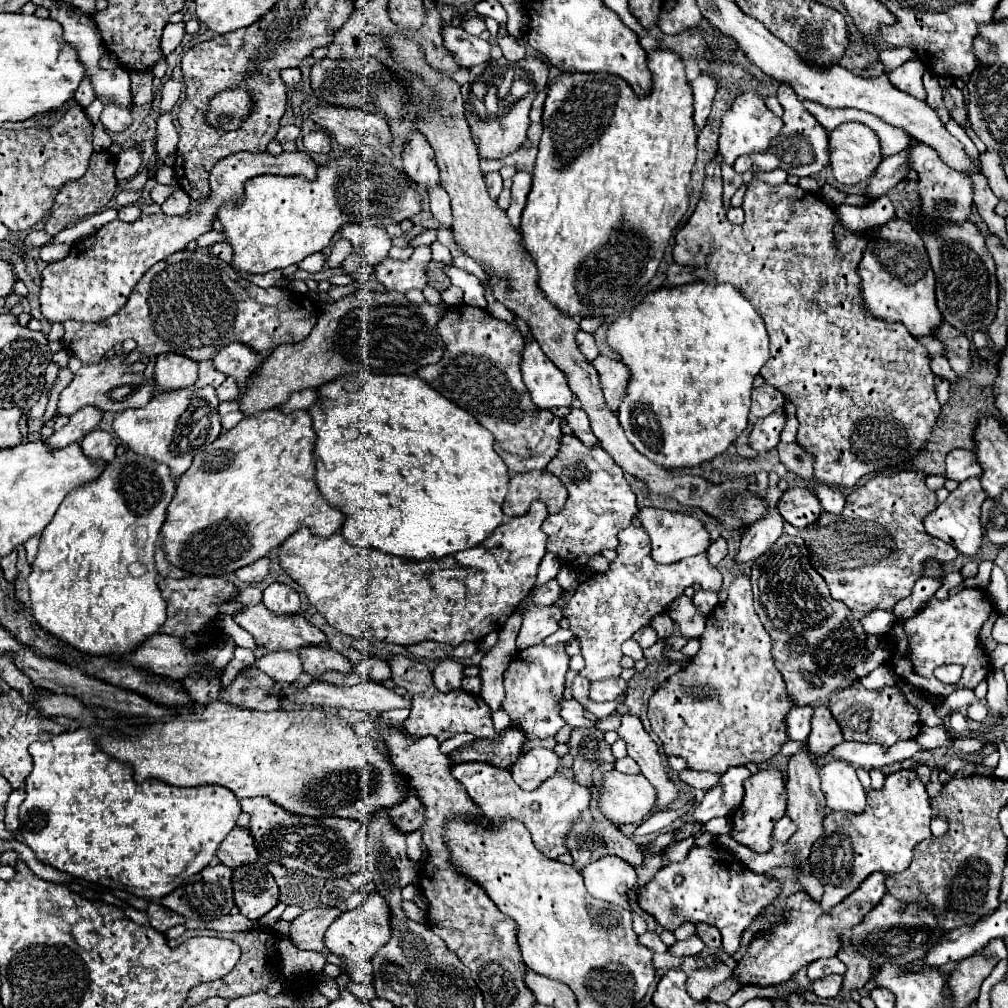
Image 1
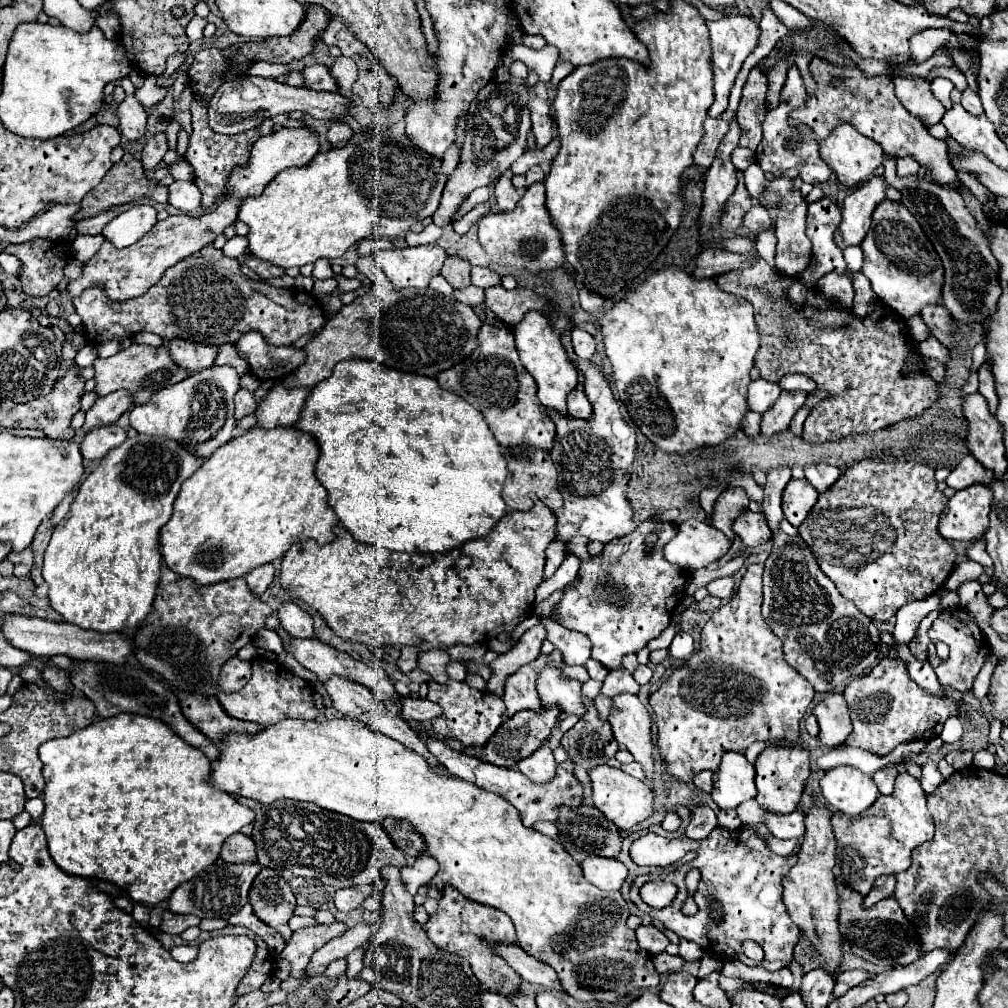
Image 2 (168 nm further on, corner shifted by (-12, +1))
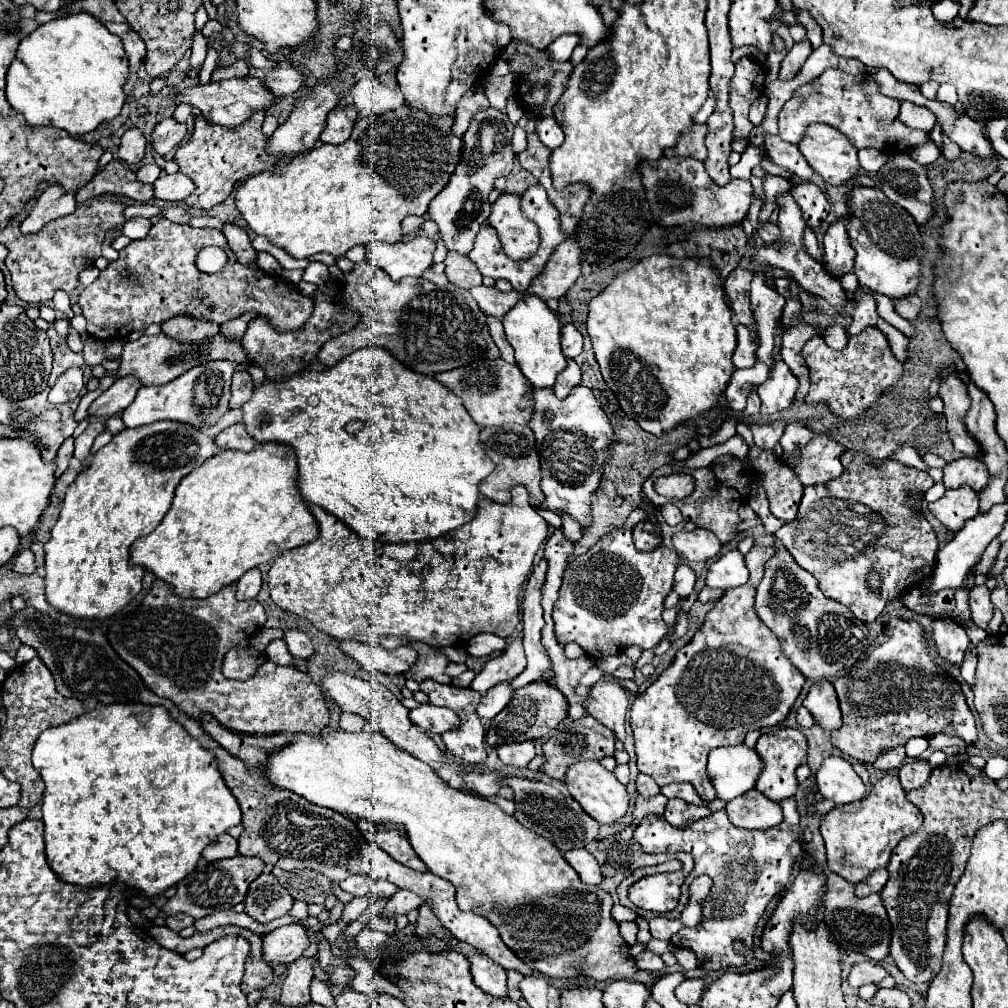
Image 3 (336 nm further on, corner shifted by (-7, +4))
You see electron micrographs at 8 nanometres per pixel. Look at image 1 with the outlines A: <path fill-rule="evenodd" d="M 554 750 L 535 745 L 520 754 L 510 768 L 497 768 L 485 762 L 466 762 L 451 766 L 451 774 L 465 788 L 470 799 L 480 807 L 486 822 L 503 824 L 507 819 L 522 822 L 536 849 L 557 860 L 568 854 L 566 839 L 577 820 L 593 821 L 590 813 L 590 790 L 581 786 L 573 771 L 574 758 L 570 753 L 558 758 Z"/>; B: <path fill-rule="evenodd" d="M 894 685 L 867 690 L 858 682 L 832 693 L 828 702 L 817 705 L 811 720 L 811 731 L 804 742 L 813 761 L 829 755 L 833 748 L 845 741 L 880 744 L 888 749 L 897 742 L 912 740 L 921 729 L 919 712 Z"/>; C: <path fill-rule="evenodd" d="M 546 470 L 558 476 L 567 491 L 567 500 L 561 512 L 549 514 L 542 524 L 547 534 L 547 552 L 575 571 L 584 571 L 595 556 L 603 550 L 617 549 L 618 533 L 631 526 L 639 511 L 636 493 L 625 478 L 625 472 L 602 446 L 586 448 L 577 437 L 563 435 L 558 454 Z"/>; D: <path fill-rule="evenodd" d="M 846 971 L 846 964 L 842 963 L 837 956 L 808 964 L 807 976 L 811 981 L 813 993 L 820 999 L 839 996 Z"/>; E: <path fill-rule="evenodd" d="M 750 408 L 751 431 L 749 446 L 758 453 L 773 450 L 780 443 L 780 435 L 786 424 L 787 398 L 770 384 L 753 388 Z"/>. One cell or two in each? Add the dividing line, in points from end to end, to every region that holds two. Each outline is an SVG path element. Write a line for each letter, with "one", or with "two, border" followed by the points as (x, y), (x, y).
A: two, border (560, 758), (554, 773), (533, 789), (526, 790), (516, 783), (510, 774), (510, 768)
B: two, border (826, 703), (836, 722), (845, 740)
C: one
D: two, border (842, 977), (839, 974), (828, 974), (811, 981)
E: two, border (784, 409), (779, 408), (768, 415), (752, 420)

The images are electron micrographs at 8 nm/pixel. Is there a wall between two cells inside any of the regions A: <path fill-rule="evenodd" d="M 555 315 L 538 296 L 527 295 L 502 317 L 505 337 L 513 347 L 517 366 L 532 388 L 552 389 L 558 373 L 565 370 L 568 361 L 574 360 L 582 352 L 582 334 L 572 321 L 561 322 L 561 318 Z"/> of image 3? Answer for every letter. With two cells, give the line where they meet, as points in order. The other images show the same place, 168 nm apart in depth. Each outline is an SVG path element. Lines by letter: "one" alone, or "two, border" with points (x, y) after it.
A: two, border (563, 322), (559, 332), (559, 345), (562, 354), (568, 360)

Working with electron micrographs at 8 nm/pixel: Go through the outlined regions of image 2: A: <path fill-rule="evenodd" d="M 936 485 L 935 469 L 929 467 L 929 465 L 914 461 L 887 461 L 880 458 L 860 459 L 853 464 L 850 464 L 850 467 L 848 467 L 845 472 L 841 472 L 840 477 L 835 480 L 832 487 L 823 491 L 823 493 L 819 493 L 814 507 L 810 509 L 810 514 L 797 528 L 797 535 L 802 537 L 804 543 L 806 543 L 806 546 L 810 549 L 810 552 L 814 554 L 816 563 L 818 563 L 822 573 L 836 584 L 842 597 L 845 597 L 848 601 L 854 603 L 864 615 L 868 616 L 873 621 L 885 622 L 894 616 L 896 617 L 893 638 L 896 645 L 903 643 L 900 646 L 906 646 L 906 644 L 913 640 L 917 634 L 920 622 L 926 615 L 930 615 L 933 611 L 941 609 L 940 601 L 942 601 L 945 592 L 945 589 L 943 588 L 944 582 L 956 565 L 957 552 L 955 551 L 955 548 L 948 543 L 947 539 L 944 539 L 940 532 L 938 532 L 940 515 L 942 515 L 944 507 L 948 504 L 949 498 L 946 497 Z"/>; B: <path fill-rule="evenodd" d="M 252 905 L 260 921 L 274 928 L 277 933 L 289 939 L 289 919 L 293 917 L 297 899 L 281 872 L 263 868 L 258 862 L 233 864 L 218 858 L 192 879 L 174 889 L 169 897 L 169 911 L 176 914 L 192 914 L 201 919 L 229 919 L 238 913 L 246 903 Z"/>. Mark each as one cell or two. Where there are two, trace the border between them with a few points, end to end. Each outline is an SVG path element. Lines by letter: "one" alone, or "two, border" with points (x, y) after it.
A: two, border (942, 589), (926, 598), (907, 602), (895, 615)
B: two, border (262, 867), (250, 885), (248, 892), (249, 901)

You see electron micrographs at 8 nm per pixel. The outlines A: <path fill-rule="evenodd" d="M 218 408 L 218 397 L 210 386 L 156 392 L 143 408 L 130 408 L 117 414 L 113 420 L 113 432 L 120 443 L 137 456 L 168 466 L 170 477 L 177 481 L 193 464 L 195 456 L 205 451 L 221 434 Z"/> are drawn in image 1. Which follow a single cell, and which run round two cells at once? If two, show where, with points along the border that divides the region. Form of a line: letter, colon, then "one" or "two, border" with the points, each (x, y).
A: one

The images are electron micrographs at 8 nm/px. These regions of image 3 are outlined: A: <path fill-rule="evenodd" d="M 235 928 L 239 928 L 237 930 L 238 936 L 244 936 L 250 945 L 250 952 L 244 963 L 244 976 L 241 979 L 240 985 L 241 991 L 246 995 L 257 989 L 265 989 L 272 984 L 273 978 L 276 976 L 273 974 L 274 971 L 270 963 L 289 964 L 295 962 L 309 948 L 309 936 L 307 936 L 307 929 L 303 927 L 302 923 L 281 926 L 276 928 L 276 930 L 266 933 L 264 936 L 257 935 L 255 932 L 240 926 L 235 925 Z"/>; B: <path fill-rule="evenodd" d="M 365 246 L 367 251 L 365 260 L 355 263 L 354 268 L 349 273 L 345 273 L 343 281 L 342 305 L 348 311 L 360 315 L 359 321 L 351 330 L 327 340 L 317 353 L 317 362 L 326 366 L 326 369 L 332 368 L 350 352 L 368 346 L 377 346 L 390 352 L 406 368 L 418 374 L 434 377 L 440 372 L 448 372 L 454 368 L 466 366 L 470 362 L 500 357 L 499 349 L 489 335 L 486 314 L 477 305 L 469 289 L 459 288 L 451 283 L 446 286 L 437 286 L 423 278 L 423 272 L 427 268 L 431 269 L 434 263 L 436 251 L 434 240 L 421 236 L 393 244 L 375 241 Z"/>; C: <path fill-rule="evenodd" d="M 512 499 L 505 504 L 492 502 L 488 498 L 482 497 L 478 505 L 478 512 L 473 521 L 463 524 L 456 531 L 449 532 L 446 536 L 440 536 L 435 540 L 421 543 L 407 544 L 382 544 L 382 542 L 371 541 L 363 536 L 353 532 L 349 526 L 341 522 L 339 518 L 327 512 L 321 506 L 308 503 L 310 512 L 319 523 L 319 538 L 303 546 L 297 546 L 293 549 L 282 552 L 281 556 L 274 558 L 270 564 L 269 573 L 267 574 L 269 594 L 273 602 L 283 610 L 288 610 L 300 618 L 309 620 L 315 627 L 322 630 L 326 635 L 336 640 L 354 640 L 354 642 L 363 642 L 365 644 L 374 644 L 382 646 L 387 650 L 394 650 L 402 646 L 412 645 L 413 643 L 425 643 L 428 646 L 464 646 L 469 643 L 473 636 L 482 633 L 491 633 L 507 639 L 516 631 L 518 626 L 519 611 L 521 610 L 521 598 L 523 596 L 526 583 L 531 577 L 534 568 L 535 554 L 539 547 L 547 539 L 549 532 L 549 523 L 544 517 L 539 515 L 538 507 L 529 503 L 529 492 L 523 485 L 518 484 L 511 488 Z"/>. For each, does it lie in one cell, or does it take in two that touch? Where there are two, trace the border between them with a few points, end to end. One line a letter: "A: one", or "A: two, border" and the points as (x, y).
A: two, border (263, 936), (261, 938), (262, 956), (269, 963)
B: two, border (365, 259), (380, 267), (395, 282), (405, 276), (422, 277)
C: one

